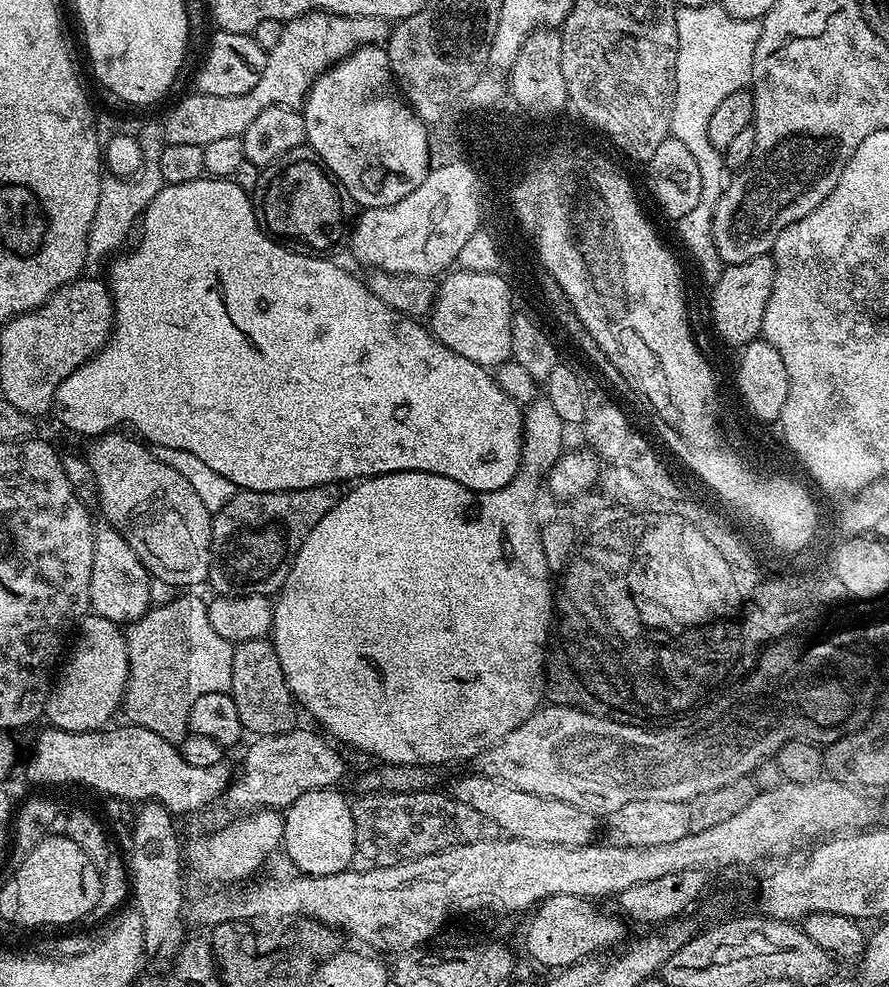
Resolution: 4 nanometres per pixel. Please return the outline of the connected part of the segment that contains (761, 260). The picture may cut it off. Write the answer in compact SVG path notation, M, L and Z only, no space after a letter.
M771 255L750 258L750 262L738 262L720 269L720 277L712 288L712 324L716 332L735 350L757 339L762 333L762 314L766 314L766 302L774 286L776 263Z

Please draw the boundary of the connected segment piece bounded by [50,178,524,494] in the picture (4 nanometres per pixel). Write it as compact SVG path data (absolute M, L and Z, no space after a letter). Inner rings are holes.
M201 178L194 182L165 184L161 188L160 193L152 199L148 209L144 211L143 218L144 237L141 244L136 248L125 251L123 254L117 255L106 268L106 283L108 291L112 294L112 305L114 306L112 335L108 337L108 341L105 342L103 348L96 355L88 357L86 363L78 366L78 370L74 370L74 374L70 374L70 378L66 378L62 382L62 386L58 386L58 390L52 399L51 415L56 415L56 420L62 427L69 428L70 431L77 432L80 436L99 438L105 432L111 432L124 426L120 424L129 424L133 428L131 431L133 433L141 432L141 434L136 434L143 437L149 445L155 446L157 449L173 448L174 450L186 450L190 454L194 454L194 458L198 458L201 462L206 462L206 466L211 466L214 470L218 470L218 474L222 474L222 478L230 478L230 482L234 482L237 489L246 492L289 492L290 490L302 490L310 486L340 484L345 482L344 480L348 480L347 482L359 482L369 476L385 476L388 472L438 474L442 478L450 478L454 482L458 482L462 486L466 486L472 489L472 491L481 494L492 494L495 493L497 488L506 488L511 485L512 480L516 477L516 471L520 469L520 446L524 443L524 413L521 405L513 402L504 393L502 386L498 386L495 375L489 369L470 362L470 358L462 358L462 354L454 354L454 350L442 346L442 342L438 342L425 325L424 328L420 325L423 323L419 319L404 316L401 312L395 312L390 306L386 306L386 302L380 301L379 298L374 298L374 294L370 294L367 283L361 277L359 280L354 273L347 272L344 268L339 268L334 261L328 260L332 258L325 258L320 254L297 252L291 248L284 247L279 240L273 240L256 220L253 197L249 193L243 192L237 186L235 179Z

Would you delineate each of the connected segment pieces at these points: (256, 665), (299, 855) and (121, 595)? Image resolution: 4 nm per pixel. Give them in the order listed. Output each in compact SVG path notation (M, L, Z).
M271 639L251 640L233 647L229 696L234 698L238 718L241 719L245 731L251 735L277 736L278 733L289 732L295 727L294 718L298 710L285 675L282 674L281 660Z
M339 787L323 788L322 790L310 790L298 798L283 813L284 817L284 839L282 841L282 852L288 855L290 863L296 867L297 873L306 876L325 876L326 874L338 874L352 868L354 858L354 818L352 817L352 806L349 797L340 793Z
M111 526L103 527L96 528L88 602L95 615L106 618L115 624L127 626L142 619L148 613L148 609L153 603L153 581L150 579L148 569L138 558L138 554L134 554L134 550L130 550L126 538L122 538L122 534L115 532Z

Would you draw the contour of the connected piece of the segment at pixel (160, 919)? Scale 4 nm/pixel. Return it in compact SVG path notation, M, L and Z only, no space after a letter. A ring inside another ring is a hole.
M144 802L139 805L138 811L134 816L134 823L131 825L132 828L132 853L127 853L126 863L128 865L128 871L130 873L130 896L134 901L134 907L136 911L142 914L142 922L144 923L144 955L150 961L153 960L156 964L164 964L163 966L168 966L175 961L177 954L180 952L181 947L186 939L186 933L184 933L184 928L180 925L180 916L182 920L182 913L186 908L186 899L184 900L184 886L180 882L180 864L182 868L182 844L180 848L180 836L176 833L176 828L174 825L174 817L171 812L167 812L163 806L155 802Z

